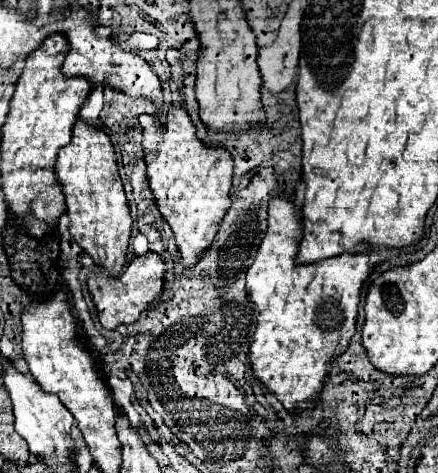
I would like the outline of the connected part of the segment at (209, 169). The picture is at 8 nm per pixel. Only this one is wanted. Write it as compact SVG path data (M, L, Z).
M171 107L163 127L157 125L151 115L141 115L139 123L143 127L143 153L153 199L175 235L181 265L189 269L203 257L203 251L211 247L215 233L219 231L219 221L223 221L231 207L229 191L233 159L225 149L205 147L197 139L195 125L185 109Z

